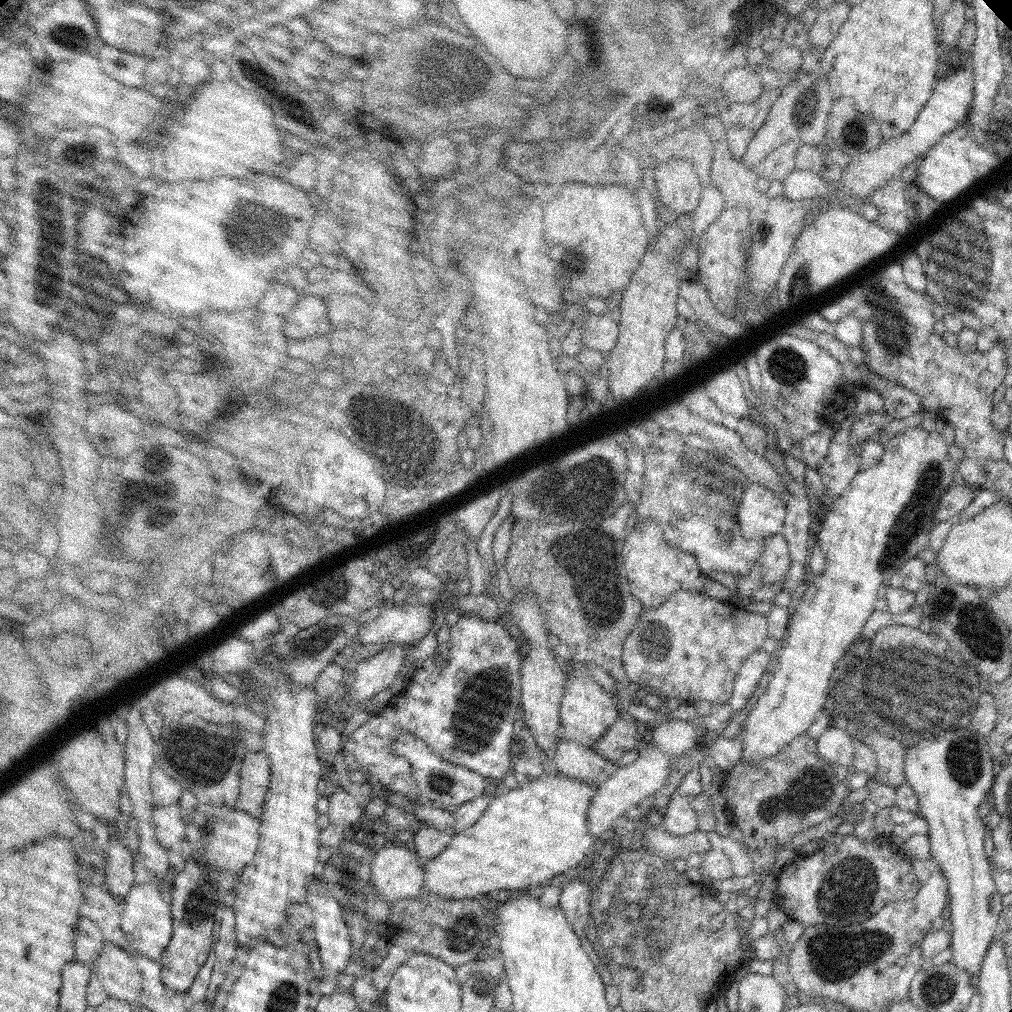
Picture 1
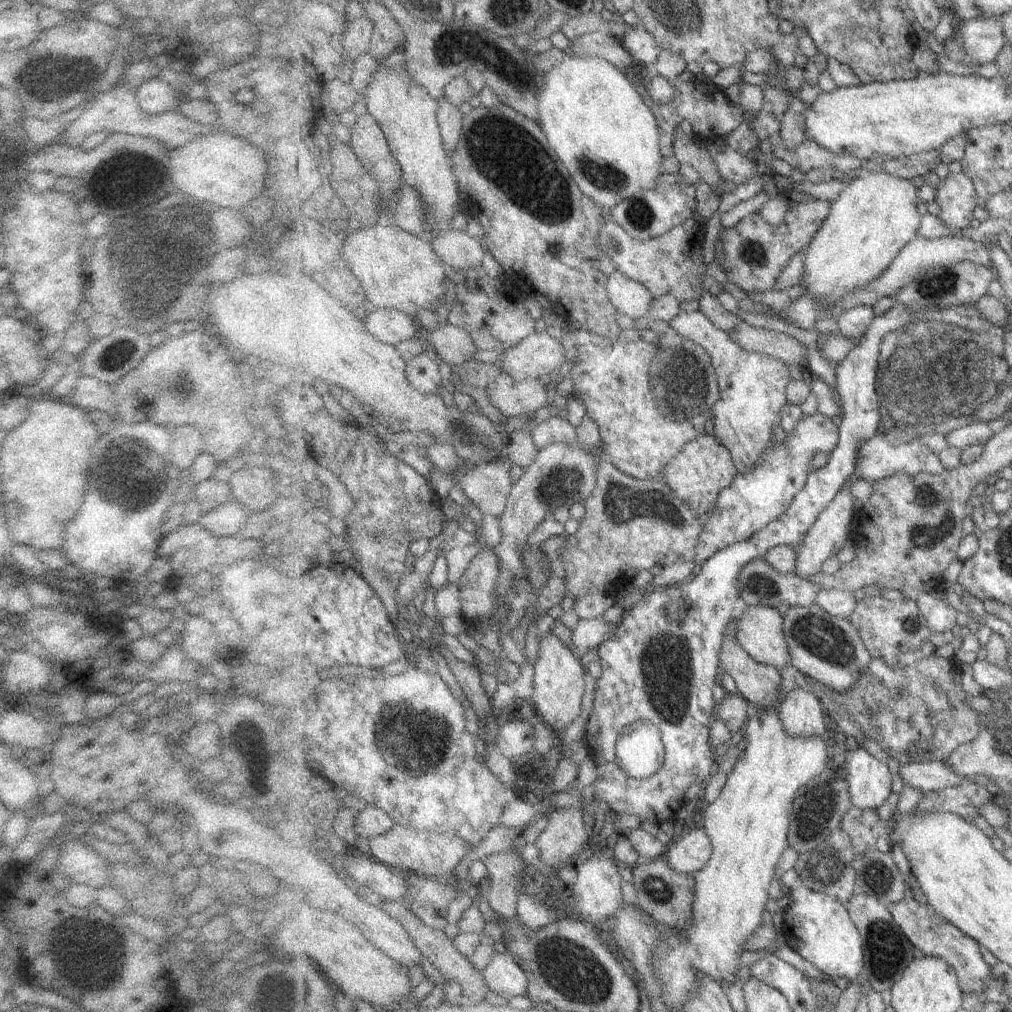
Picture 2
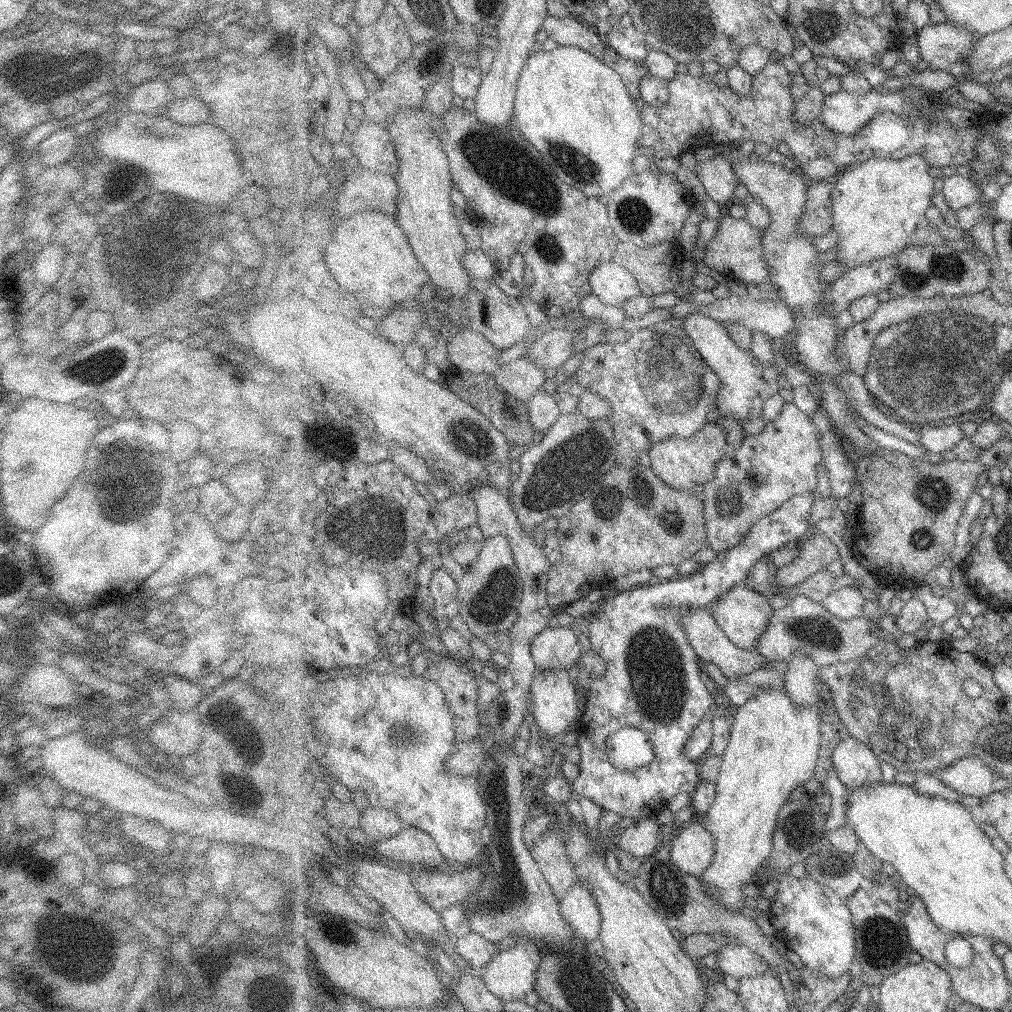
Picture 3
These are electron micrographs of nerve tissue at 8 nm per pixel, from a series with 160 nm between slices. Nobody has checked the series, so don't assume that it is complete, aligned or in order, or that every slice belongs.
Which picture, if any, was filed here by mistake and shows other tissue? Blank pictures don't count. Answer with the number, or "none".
none

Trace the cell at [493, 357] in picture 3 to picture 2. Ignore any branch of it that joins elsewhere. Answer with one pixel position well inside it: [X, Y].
[454, 345]

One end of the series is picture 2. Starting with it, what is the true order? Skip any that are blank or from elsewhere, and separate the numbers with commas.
2, 3, 1

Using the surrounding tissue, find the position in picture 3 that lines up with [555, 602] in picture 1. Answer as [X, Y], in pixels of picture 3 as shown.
[626, 543]

